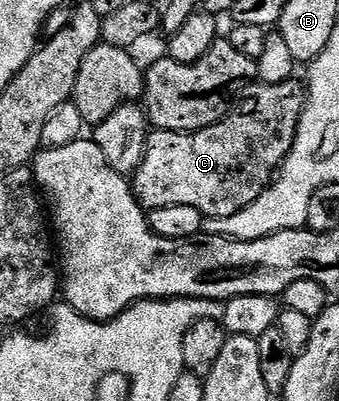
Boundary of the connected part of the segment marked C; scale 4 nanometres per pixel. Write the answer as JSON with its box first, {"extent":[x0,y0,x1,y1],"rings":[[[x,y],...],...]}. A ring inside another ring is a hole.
{"extent":[130,78,307,219],"rings":[[[294,78],[286,79],[284,83],[277,85],[269,85],[268,83],[259,83],[250,88],[246,97],[240,98],[238,102],[232,106],[231,110],[223,116],[223,120],[219,123],[209,125],[200,131],[157,131],[152,130],[147,136],[147,148],[145,149],[145,157],[141,161],[141,165],[136,169],[133,178],[130,180],[131,189],[135,193],[135,199],[143,207],[144,211],[150,213],[157,209],[165,209],[165,205],[193,205],[193,209],[197,209],[207,219],[220,219],[221,217],[233,217],[233,213],[241,213],[241,209],[245,209],[249,205],[253,205],[253,201],[257,201],[257,197],[261,197],[261,193],[267,187],[270,187],[279,168],[283,166],[287,160],[287,154],[293,149],[295,138],[297,137],[297,125],[301,121],[301,113],[307,104],[307,89],[302,82],[295,83]]]}

